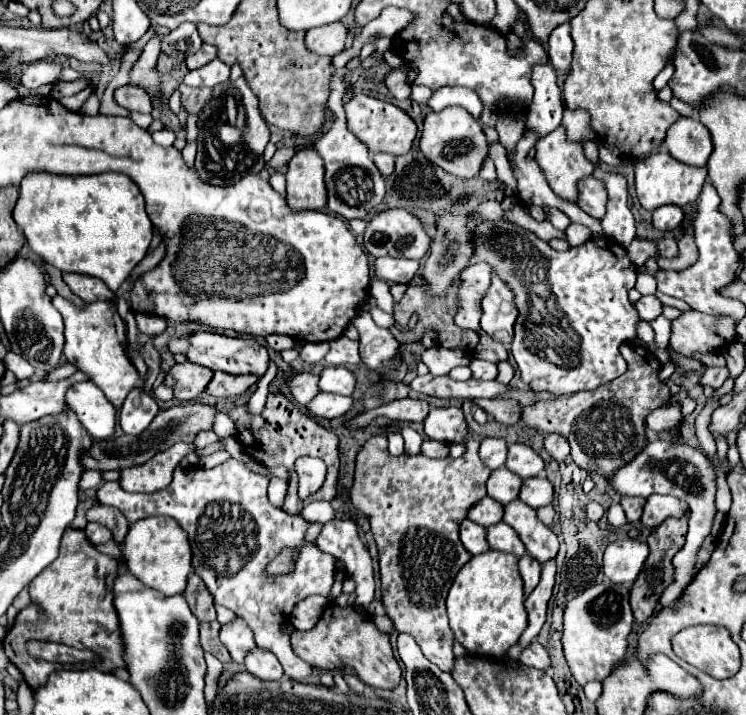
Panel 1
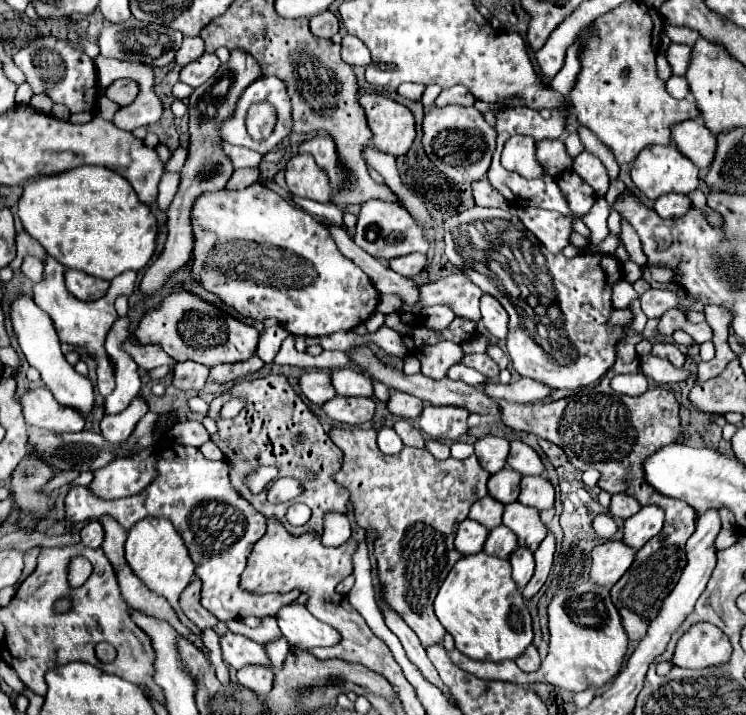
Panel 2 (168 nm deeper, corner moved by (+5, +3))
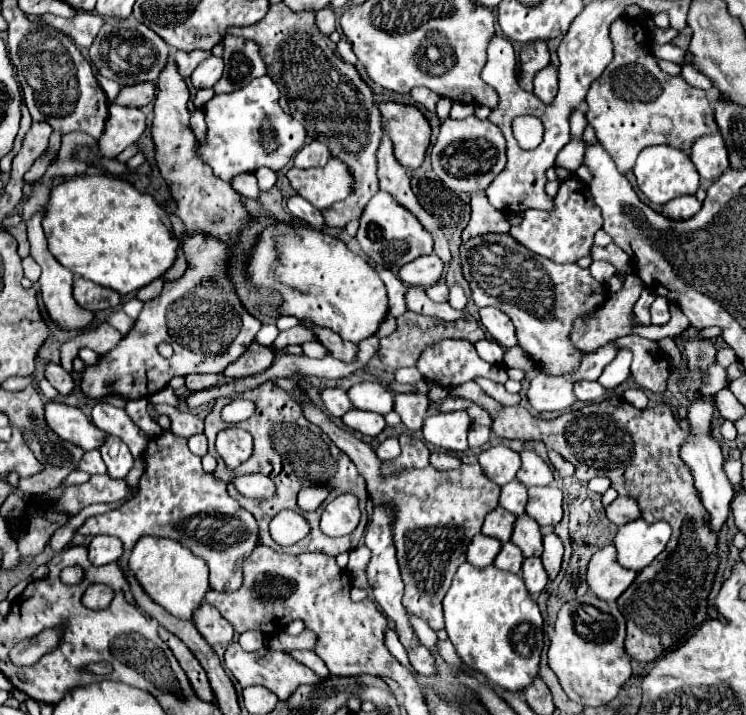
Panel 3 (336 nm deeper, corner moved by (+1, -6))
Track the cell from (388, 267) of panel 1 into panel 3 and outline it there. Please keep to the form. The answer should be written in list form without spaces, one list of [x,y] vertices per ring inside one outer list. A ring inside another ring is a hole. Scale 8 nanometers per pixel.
[[[422,255],[398,271],[398,277],[410,287],[430,287],[442,277],[444,263],[438,255]]]

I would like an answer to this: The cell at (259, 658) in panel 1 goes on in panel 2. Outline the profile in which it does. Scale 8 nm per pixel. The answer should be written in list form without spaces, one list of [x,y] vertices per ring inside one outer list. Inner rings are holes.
[[[244,666],[238,670],[238,682],[258,696],[266,696],[272,690],[274,670],[270,666]]]

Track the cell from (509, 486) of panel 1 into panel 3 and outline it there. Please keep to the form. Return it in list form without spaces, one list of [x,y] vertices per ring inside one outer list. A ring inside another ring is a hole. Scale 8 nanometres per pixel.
[[[514,479],[512,483],[508,483],[508,485],[502,487],[500,507],[504,507],[506,511],[510,511],[514,515],[522,515],[526,503],[528,503],[528,493],[526,493],[526,487],[522,483],[518,483]]]

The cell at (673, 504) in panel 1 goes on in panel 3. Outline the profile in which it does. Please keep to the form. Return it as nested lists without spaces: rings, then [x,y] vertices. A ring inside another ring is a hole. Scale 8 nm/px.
[[[634,519],[622,525],[614,539],[620,565],[636,573],[642,571],[664,551],[670,533],[672,529],[666,521],[646,523],[644,519]]]

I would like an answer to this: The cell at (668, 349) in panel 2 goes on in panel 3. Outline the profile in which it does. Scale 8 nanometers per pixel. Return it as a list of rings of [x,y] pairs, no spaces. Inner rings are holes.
[[[712,365],[708,371],[706,371],[706,387],[704,387],[704,393],[706,395],[716,395],[718,391],[726,389],[730,383],[728,383],[728,373],[726,369],[722,369],[720,365]]]

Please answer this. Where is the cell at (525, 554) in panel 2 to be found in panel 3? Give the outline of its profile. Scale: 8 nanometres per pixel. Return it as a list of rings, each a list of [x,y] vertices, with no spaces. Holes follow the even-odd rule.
[[[528,557],[524,559],[524,565],[522,565],[522,579],[530,591],[530,597],[536,599],[544,587],[548,585],[548,575],[546,575],[546,569],[542,567],[542,559],[540,557]]]

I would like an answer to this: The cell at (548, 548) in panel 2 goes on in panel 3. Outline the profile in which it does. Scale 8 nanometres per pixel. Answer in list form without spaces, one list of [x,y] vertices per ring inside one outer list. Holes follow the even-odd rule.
[[[548,533],[544,535],[544,553],[542,553],[542,563],[548,571],[548,577],[554,579],[560,573],[560,565],[562,565],[562,555],[564,555],[564,547],[562,541],[556,533]]]

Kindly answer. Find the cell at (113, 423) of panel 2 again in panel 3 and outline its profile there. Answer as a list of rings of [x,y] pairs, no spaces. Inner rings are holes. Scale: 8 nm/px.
[[[110,435],[106,439],[106,443],[100,447],[100,453],[102,453],[102,459],[108,467],[108,475],[112,479],[126,479],[128,471],[132,469],[134,465],[134,459],[126,447],[126,443],[122,443],[122,439]]]

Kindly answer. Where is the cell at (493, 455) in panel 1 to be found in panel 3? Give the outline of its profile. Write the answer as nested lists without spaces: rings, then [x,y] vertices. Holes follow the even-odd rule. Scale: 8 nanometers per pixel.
[[[496,445],[482,451],[478,455],[478,463],[484,475],[502,487],[516,479],[516,473],[520,469],[520,455],[506,445]]]

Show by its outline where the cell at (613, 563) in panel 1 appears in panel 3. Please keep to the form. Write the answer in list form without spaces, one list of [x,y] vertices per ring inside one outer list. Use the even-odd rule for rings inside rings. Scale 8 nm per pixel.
[[[614,545],[602,547],[588,565],[588,587],[604,601],[616,601],[630,583],[634,583],[636,573],[624,569],[616,559]]]

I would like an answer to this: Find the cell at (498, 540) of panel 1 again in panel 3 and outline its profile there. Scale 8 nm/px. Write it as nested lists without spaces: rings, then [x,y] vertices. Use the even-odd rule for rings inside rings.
[[[506,543],[502,545],[502,551],[498,553],[498,557],[494,559],[494,567],[502,569],[502,571],[510,571],[510,573],[520,573],[524,555],[522,551],[518,551],[518,547],[514,547],[514,543]]]

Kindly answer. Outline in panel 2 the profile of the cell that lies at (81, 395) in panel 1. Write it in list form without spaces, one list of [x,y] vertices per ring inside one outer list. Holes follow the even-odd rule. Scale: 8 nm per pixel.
[[[18,290],[14,300],[10,302],[10,322],[12,322],[12,330],[16,334],[18,346],[24,352],[28,364],[32,368],[36,368],[42,376],[42,382],[48,386],[48,390],[54,394],[54,398],[68,408],[78,410],[82,416],[88,416],[94,408],[94,386],[88,378],[80,376],[64,358],[62,350],[60,350],[60,338],[54,330],[54,324],[50,322],[50,316],[36,306],[32,294]]]

